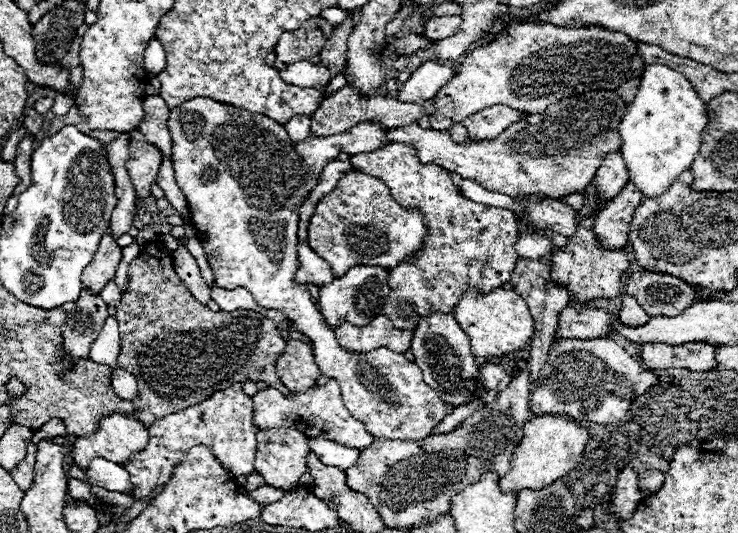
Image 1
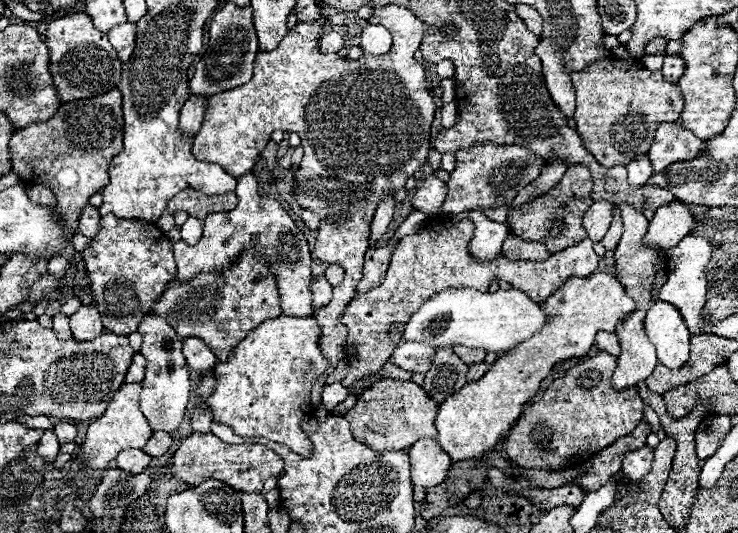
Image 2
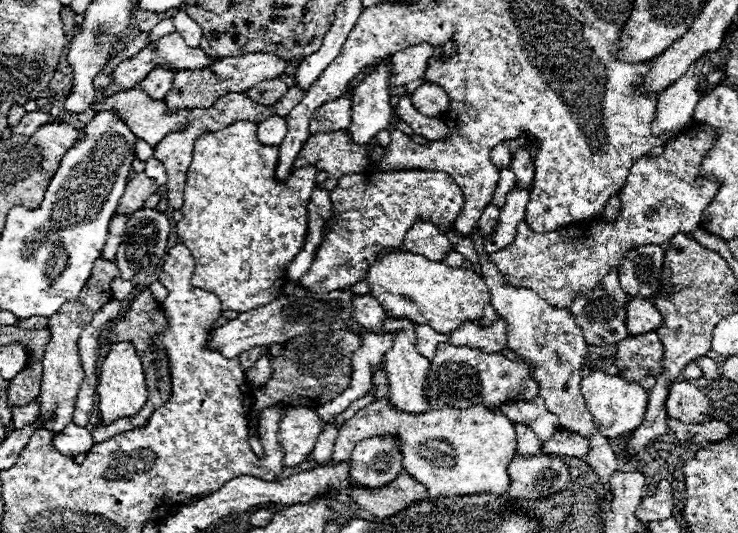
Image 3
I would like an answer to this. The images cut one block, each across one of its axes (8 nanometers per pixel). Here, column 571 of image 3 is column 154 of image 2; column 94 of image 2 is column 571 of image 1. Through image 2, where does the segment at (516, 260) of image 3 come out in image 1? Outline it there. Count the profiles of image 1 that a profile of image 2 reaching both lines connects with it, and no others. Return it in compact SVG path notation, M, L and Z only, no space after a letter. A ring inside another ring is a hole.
M582 222L576 232L568 236L564 248L554 248L550 256L550 276L552 282L564 286L570 294L570 302L588 302L594 298L618 298L622 292L622 276L630 266L626 250L606 250L600 246L598 236L592 228L586 228Z

